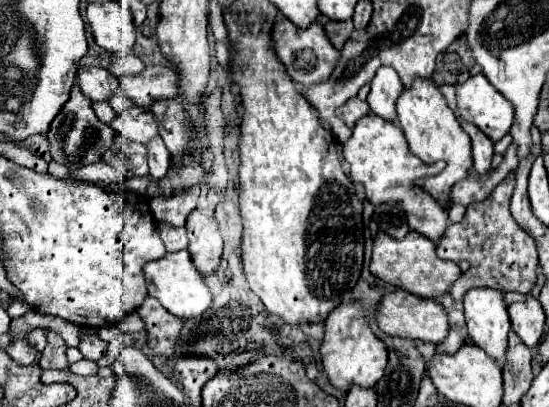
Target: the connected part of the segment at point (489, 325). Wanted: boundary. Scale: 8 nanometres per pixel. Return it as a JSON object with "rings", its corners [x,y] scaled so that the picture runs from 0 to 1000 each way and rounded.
{"rings":[[[863,708],[845,727],[845,767],[856,835],[914,899],[929,816],[918,722],[896,708]]]}

